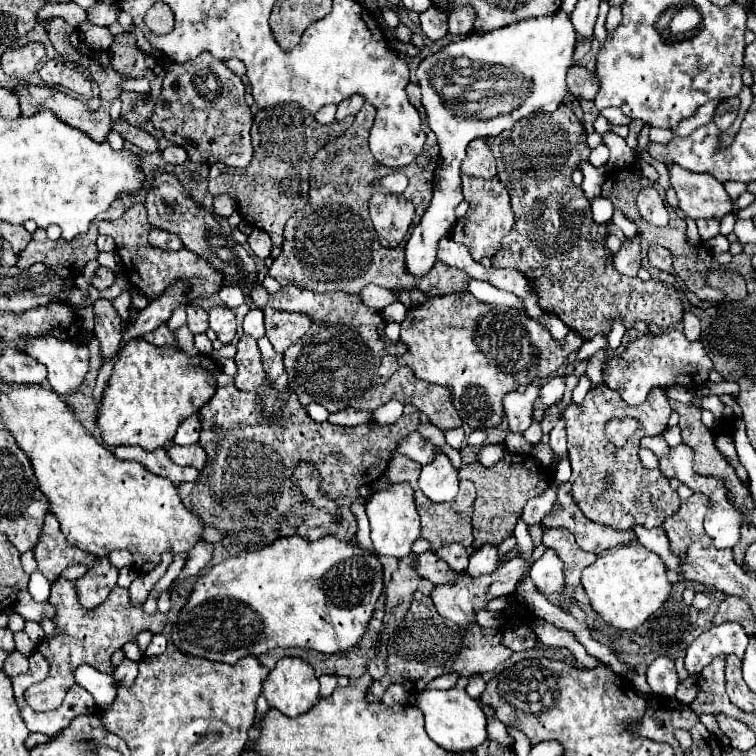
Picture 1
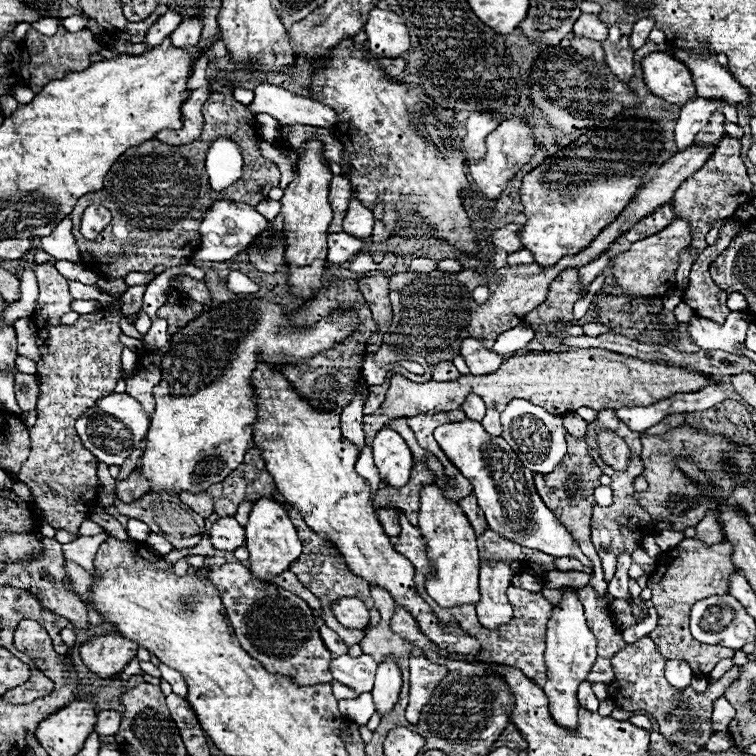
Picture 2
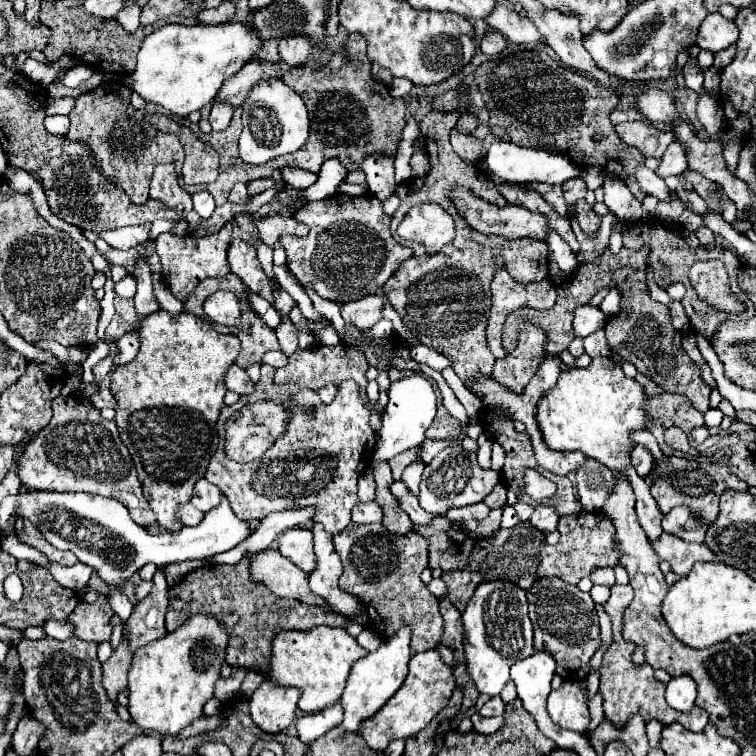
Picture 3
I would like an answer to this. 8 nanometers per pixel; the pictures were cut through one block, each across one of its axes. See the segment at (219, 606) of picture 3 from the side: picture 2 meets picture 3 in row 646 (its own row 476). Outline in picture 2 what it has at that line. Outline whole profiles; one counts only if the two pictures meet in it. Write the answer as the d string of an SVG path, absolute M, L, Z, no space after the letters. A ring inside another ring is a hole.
M250 448L244 462L228 474L224 482L208 488L214 498L214 514L234 516L242 500L256 502L258 498L276 496L276 484L270 482L270 474L264 468L264 460L258 448Z

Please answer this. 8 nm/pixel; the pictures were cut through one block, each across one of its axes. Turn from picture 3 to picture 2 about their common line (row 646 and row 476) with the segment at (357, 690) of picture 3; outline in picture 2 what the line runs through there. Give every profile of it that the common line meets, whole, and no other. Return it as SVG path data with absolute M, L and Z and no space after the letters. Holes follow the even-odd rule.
M382 428L374 436L372 450L374 466L380 474L380 480L386 486L404 486L414 466L414 458L404 438L390 428Z

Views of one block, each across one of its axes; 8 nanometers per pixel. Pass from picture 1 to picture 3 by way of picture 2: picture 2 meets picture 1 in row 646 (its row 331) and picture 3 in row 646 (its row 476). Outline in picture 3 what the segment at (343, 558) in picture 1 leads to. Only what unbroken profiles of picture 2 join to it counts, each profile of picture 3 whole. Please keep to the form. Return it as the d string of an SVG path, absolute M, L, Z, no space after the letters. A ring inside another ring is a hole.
M196 614L176 632L150 642L134 652L128 672L128 712L142 730L160 736L176 736L192 720L202 716L204 704L212 698L214 682L226 658L226 630L214 616Z

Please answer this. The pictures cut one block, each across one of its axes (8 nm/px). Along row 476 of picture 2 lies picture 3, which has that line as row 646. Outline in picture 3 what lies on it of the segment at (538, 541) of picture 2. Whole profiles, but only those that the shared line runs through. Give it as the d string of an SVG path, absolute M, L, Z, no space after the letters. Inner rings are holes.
M492 580L482 582L474 596L470 598L464 614L464 646L468 672L480 690L480 694L498 696L506 682L510 680L508 670L514 662L534 654L532 644L532 622L528 618L528 600L526 592L512 582Z

